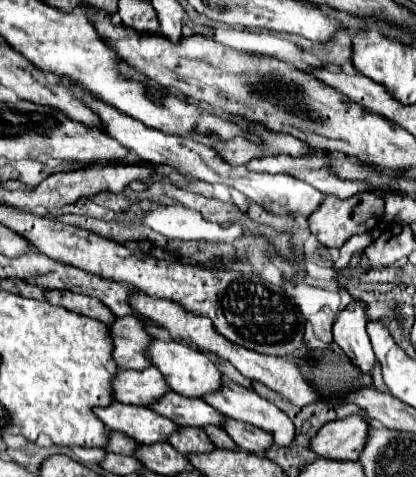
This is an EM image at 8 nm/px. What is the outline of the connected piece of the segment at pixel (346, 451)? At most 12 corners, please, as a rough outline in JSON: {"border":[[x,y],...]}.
{"border":[[361,415],[329,421],[311,439],[325,459],[355,461],[367,445]]}

